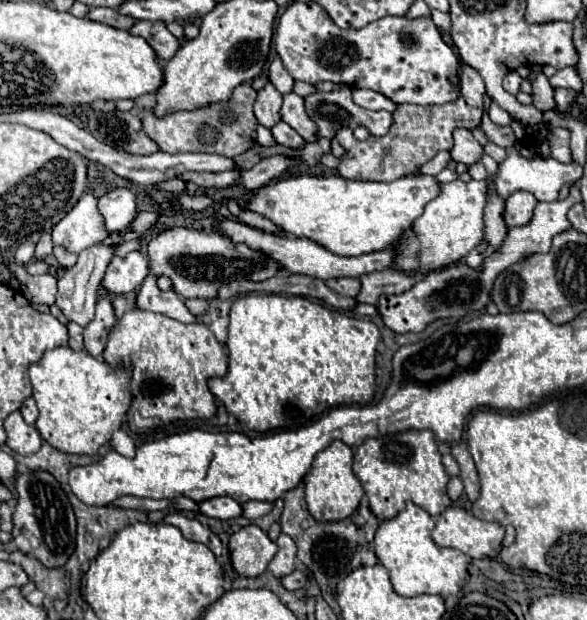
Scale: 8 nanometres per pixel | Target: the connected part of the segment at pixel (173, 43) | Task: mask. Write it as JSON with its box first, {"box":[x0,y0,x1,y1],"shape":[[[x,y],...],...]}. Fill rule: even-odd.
{"box":[130,22,180,60],"shape":[[[136,22],[130,34],[144,38],[160,60],[170,60],[180,48],[180,42],[166,30],[164,22]]]}

